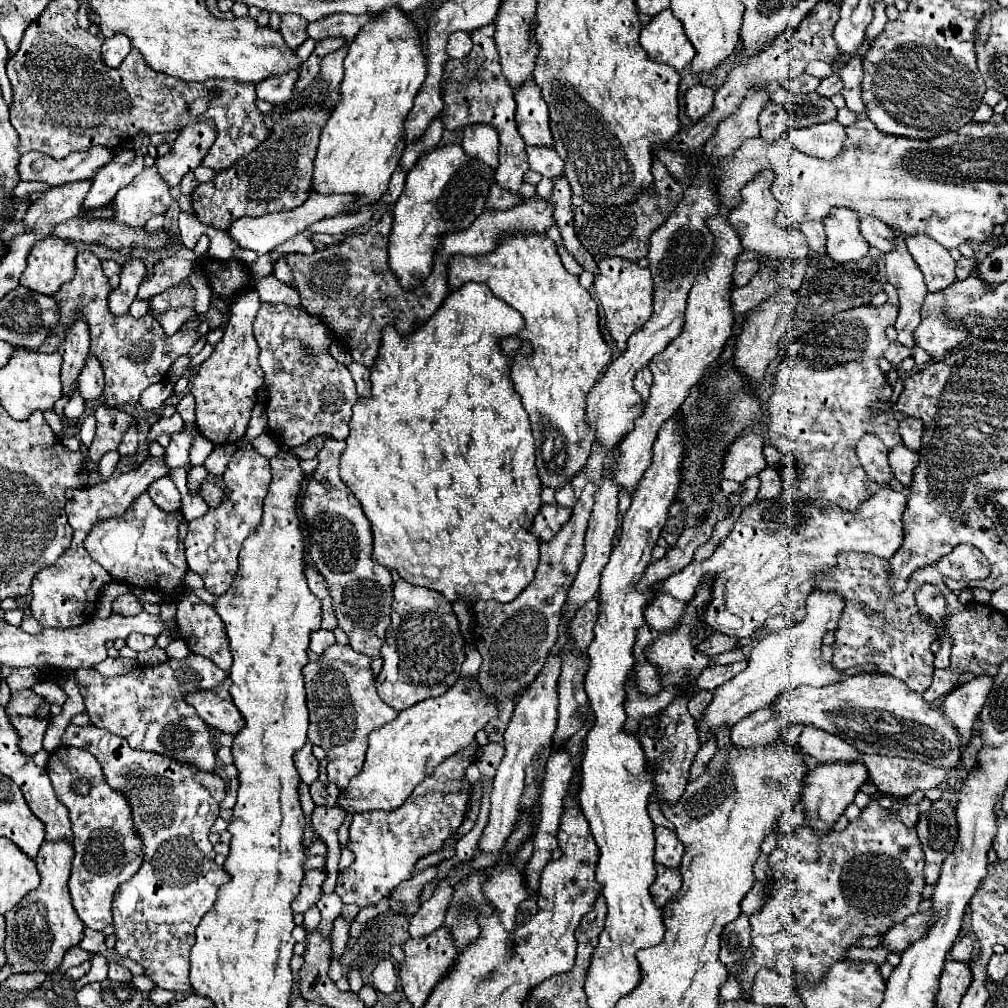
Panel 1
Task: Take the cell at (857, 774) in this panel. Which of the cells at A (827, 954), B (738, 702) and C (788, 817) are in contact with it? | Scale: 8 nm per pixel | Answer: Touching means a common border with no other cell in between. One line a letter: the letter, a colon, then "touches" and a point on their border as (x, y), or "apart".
A: touches (815, 832)
B: apart
C: touches (802, 813)

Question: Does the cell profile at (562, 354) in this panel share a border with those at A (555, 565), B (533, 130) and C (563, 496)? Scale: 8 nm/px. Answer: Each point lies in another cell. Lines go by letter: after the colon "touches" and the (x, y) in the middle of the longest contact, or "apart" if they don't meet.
A: touches (584, 465)
B: apart
C: touches (562, 485)

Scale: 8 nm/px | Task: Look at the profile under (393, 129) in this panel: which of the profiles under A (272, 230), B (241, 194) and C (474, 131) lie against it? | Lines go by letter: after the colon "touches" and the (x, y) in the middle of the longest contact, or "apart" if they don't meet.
A: touches (337, 193)
B: touches (316, 152)
C: apart

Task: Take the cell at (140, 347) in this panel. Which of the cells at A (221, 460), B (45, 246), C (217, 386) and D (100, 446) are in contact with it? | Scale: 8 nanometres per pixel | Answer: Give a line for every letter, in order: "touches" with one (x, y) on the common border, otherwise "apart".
A: apart
B: touches (72, 279)
C: apart
D: touches (110, 405)

